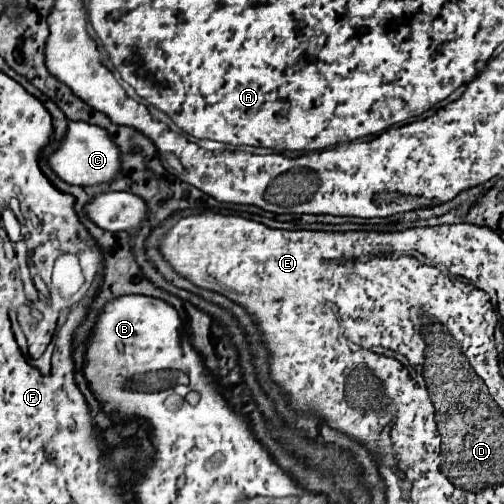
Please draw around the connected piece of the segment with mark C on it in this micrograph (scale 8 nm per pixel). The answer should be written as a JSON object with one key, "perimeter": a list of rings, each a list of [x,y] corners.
{"perimeter":[[[69,122],[63,142],[55,152],[47,156],[47,164],[67,184],[95,186],[95,184],[111,182],[113,176],[119,172],[121,160],[119,160],[119,148],[111,142],[107,130],[87,122]]]}

